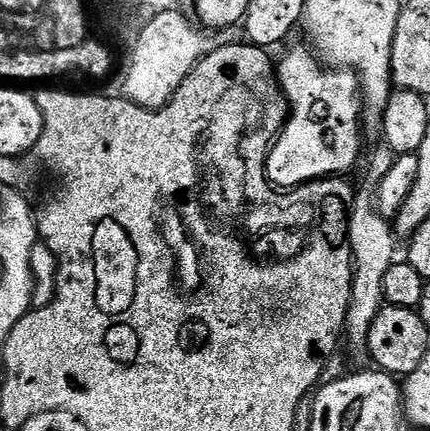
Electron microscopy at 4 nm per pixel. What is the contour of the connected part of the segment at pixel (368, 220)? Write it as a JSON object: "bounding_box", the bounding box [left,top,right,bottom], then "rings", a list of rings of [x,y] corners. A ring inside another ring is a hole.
{"bounding_box":[344,146,396,360],"rings":[[[382,146],[370,160],[370,169],[366,172],[366,181],[362,189],[358,188],[353,193],[353,203],[349,206],[350,257],[354,259],[354,277],[352,278],[352,290],[350,291],[350,305],[346,315],[344,329],[345,343],[350,343],[350,352],[358,360],[366,360],[368,353],[368,334],[376,314],[384,306],[382,290],[384,288],[384,274],[388,274],[388,266],[396,263],[394,256],[394,240],[396,233],[389,219],[383,219],[377,211],[375,204],[375,188],[384,178],[392,163],[392,153],[389,148]]]}

